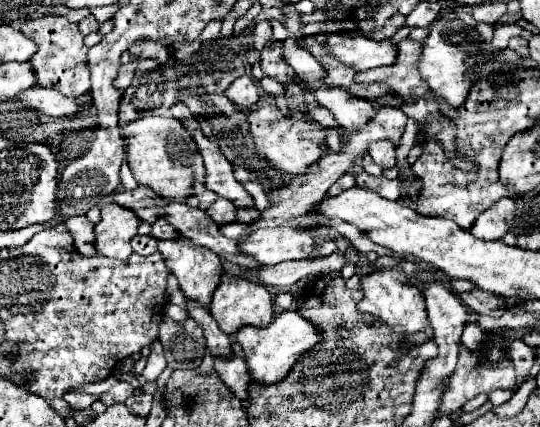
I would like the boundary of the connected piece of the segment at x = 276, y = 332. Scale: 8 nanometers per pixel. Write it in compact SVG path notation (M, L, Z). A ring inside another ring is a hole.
M284 310L266 328L244 326L244 328L240 328L240 332L234 334L234 338L242 346L242 352L248 362L254 382L262 382L262 384L282 382L288 376L288 372L292 370L292 366L298 362L298 358L304 352L308 352L312 346L322 342L320 328L316 324L312 324L310 320L306 320L304 316L300 316L296 310Z

